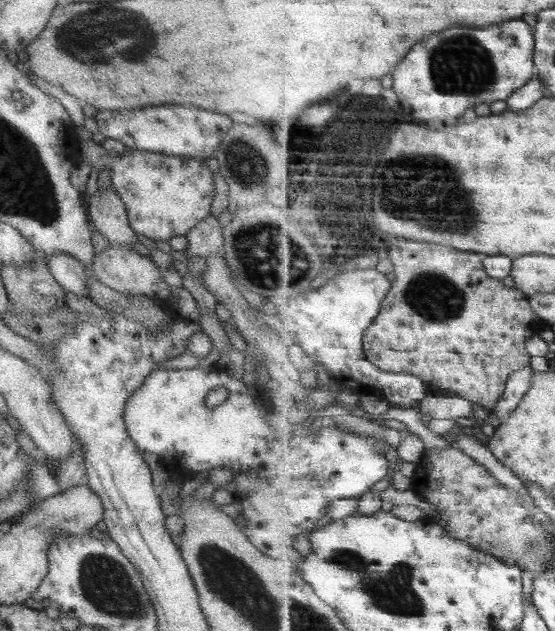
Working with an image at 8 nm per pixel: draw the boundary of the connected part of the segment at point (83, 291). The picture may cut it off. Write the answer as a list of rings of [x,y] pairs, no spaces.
[[[55,254],[48,257],[48,266],[51,275],[66,293],[75,293],[75,295],[91,299],[88,292],[89,275],[77,258],[73,258],[69,254]]]

